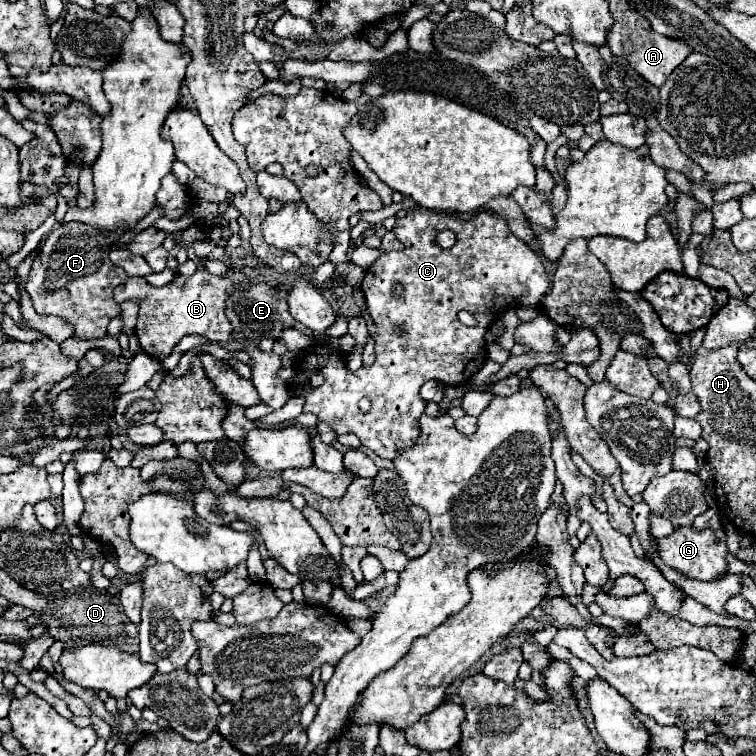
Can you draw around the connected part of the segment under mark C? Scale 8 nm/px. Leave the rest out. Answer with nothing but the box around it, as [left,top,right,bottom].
[294,206,550,460]

